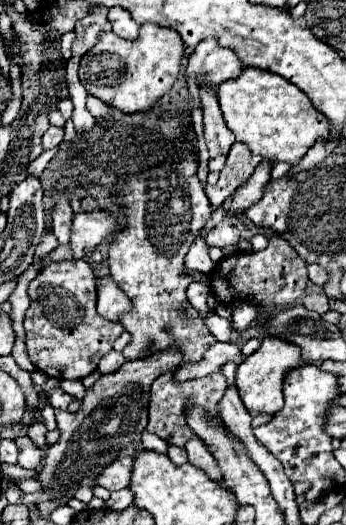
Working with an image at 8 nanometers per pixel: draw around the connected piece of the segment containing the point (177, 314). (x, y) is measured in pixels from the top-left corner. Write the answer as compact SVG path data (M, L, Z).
M182 150L178 162L168 160L140 176L132 176L118 190L122 206L126 208L126 222L124 230L118 232L110 244L108 262L114 282L134 304L132 312L120 318L122 326L132 336L124 350L126 360L178 348L182 354L178 368L182 368L196 364L216 342L200 312L186 298L186 288L192 280L182 276L184 256L210 220L210 202L196 176L196 168L196 154Z

